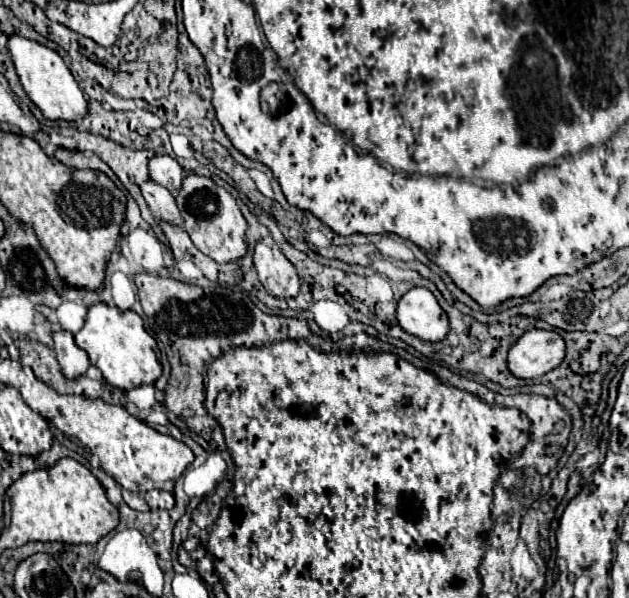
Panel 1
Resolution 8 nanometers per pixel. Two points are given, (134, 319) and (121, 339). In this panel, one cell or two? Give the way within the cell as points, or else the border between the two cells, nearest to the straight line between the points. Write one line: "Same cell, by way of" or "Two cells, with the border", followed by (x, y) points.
Same cell, by way of (119, 329)

